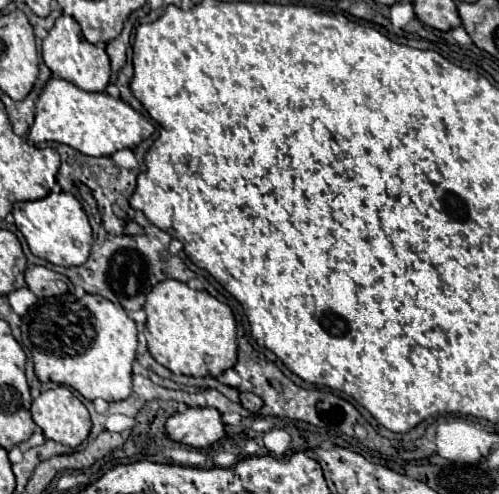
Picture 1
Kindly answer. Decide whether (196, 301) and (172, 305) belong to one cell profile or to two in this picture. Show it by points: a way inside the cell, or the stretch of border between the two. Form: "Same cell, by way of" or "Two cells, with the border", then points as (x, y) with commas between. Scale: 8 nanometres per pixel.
Same cell, by way of (184, 303)

